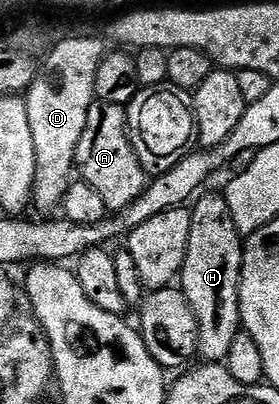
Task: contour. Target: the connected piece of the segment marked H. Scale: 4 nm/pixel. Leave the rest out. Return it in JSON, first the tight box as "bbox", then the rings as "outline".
{"bbox":[178,192,244,363],"outline":[[[223,192],[207,193],[197,196],[190,209],[190,243],[186,247],[186,259],[180,270],[178,285],[200,323],[199,356],[209,362],[220,363],[227,358],[234,335],[242,331],[240,272],[244,241],[238,227],[234,227],[234,215],[230,215]]]}

